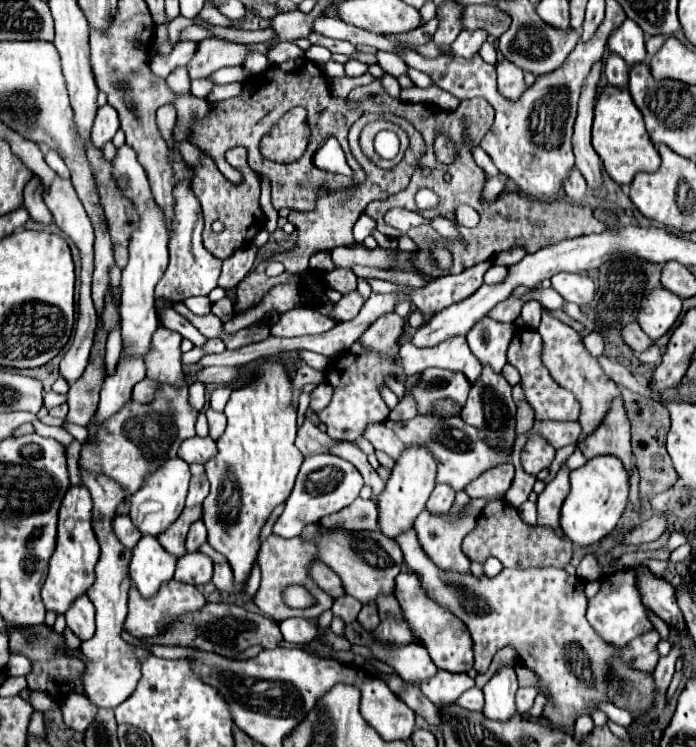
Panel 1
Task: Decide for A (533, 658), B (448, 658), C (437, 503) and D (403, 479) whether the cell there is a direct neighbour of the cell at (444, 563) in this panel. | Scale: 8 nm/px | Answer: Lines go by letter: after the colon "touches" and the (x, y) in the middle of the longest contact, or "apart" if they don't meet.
A: touches (432, 560)
B: apart
C: touches (435, 514)
D: touches (416, 517)

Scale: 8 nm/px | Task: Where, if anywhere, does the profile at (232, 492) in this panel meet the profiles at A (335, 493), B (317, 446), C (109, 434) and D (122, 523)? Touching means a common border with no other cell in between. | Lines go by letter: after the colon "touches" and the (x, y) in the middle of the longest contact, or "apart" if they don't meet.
A: touches (294, 480)
B: touches (296, 446)
C: apart
D: apart

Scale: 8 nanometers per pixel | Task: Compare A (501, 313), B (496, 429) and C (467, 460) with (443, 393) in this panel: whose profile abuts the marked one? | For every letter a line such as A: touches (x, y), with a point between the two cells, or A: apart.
A: apart
B: touches (467, 395)
C: touches (425, 413)

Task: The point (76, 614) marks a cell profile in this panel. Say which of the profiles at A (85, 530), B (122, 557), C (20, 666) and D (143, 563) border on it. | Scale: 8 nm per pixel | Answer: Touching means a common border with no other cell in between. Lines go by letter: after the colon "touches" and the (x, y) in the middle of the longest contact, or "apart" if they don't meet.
A: touches (73, 601)
B: touches (94, 618)
C: apart
D: apart

